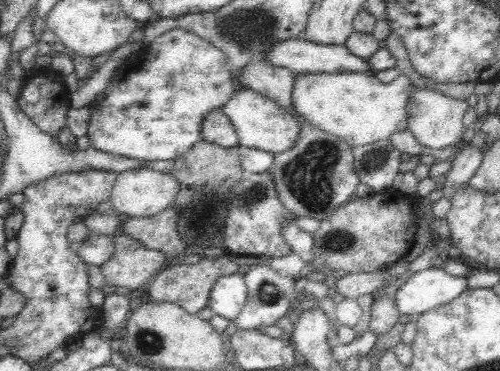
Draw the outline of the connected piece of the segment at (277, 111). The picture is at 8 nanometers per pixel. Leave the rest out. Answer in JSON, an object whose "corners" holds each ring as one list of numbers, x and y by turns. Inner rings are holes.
{"corners":[[240,88,222,106,224,115,231,121,238,142,246,148,258,149,275,154,290,150,298,140,301,129,300,119,286,111,277,102,254,90]]}

